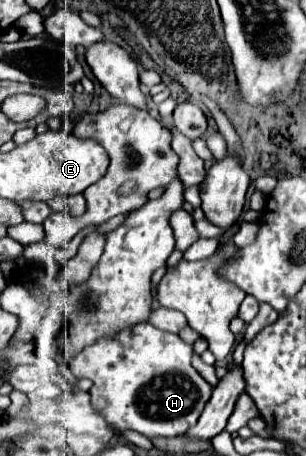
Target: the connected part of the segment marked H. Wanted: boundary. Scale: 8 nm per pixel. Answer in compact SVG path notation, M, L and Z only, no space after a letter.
M144 321L134 325L132 329L124 329L124 333L116 333L116 337L104 337L104 341L96 341L96 345L88 345L70 359L72 373L80 377L92 379L90 401L92 407L118 431L134 429L146 437L156 435L180 435L186 433L192 425L196 425L206 401L210 399L212 385L208 385L202 375L192 367L192 345L184 343L176 333L162 331L152 323Z

